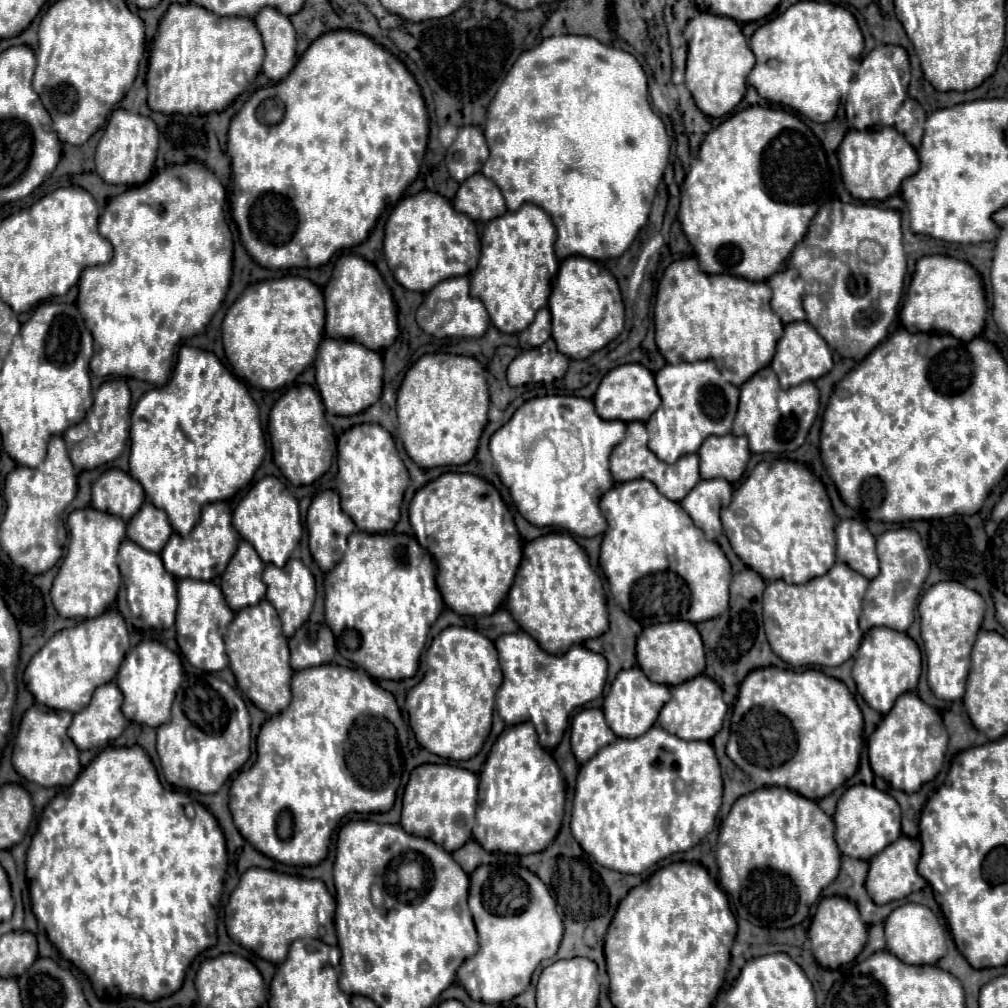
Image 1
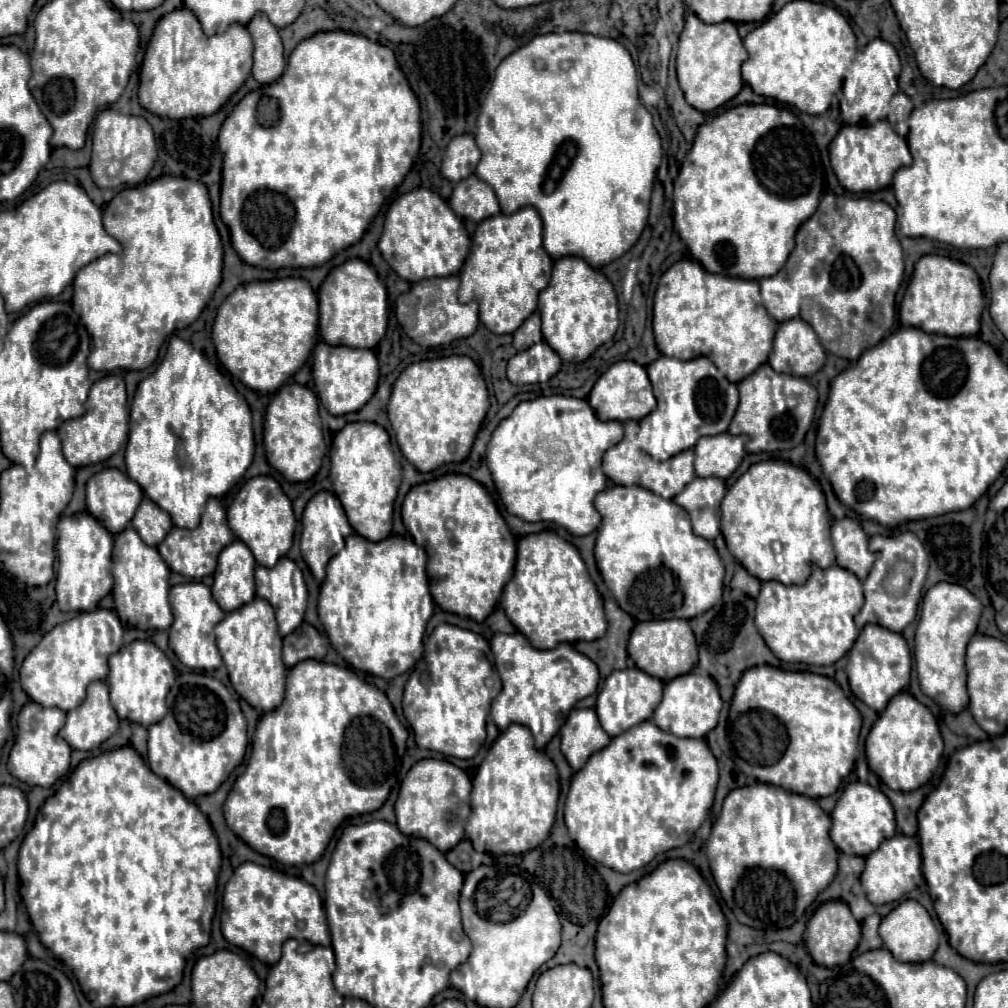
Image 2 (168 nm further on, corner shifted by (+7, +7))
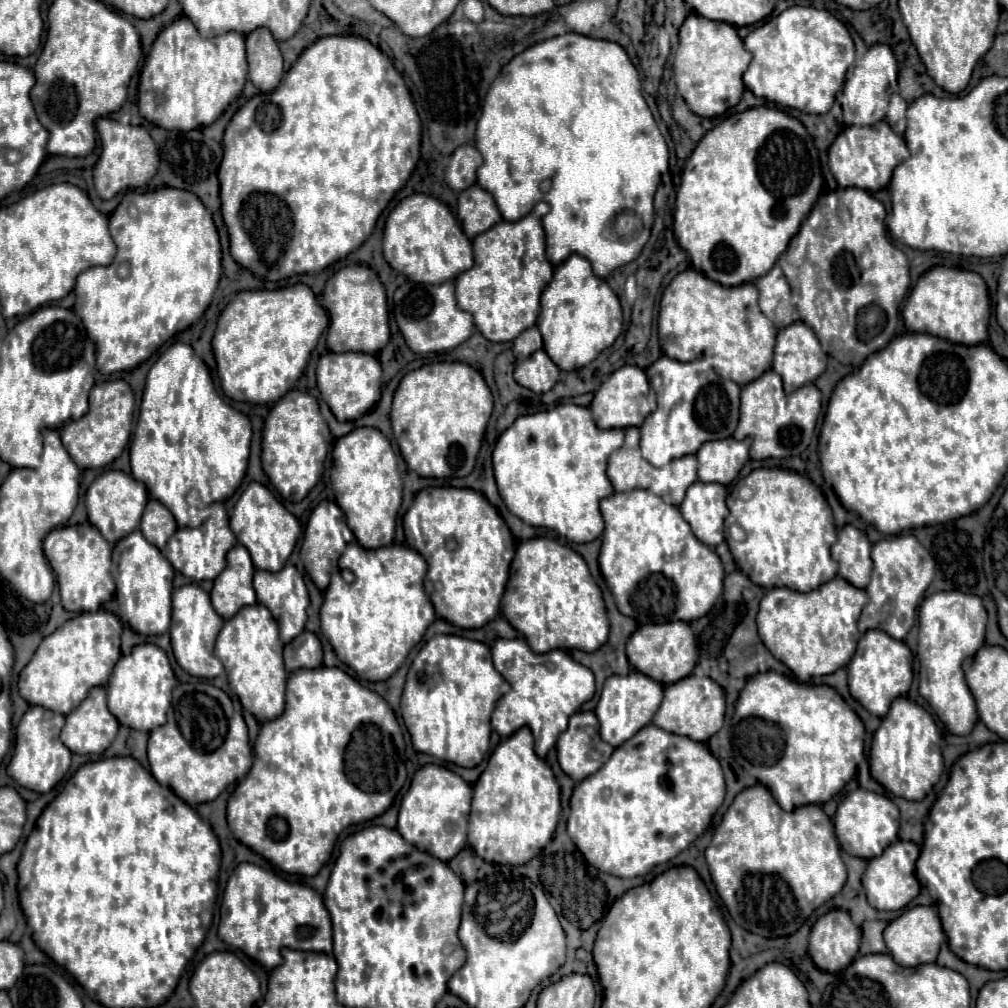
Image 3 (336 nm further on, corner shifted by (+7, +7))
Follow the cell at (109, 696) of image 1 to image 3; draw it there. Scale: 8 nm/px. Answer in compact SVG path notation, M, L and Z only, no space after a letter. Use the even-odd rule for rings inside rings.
M94 687L82 705L66 715L60 737L72 753L102 753L114 741L118 727L118 719L108 711L104 687Z

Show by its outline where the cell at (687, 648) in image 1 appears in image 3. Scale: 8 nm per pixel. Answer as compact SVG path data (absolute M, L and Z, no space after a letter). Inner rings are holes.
M672 621L664 625L642 625L628 639L626 657L634 669L638 669L640 673L646 673L648 677L652 677L662 685L688 677L694 671L694 665L698 661L694 633L690 625L684 621Z

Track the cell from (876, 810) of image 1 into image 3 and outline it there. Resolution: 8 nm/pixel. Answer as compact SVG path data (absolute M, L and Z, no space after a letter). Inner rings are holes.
M860 787L840 801L834 815L834 829L842 851L848 855L862 859L878 857L886 845L898 839L898 807L886 795L878 795Z

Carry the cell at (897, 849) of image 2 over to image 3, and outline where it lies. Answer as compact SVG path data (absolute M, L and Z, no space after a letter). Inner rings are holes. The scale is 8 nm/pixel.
M898 839L892 845L888 845L880 857L874 857L868 861L866 873L862 877L862 885L866 891L868 903L874 909L898 911L898 909L906 907L920 893L920 883L914 875L914 865L916 865L918 855L920 855L920 847L916 843Z

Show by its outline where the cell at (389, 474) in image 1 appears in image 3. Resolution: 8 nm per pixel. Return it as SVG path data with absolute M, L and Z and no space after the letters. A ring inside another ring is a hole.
M374 427L354 429L334 443L332 463L330 479L334 495L356 541L364 549L390 545L394 539L396 513L402 503L402 479L390 441Z

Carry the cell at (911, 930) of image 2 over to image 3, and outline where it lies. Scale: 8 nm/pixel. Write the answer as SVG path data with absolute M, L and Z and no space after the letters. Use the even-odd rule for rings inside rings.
M922 905L912 907L904 911L900 917L896 917L892 923L888 923L888 927L884 929L884 941L888 953L894 957L894 961L898 961L898 965L906 965L906 967L934 963L944 939L946 935L942 931L940 917L934 907L922 907Z

